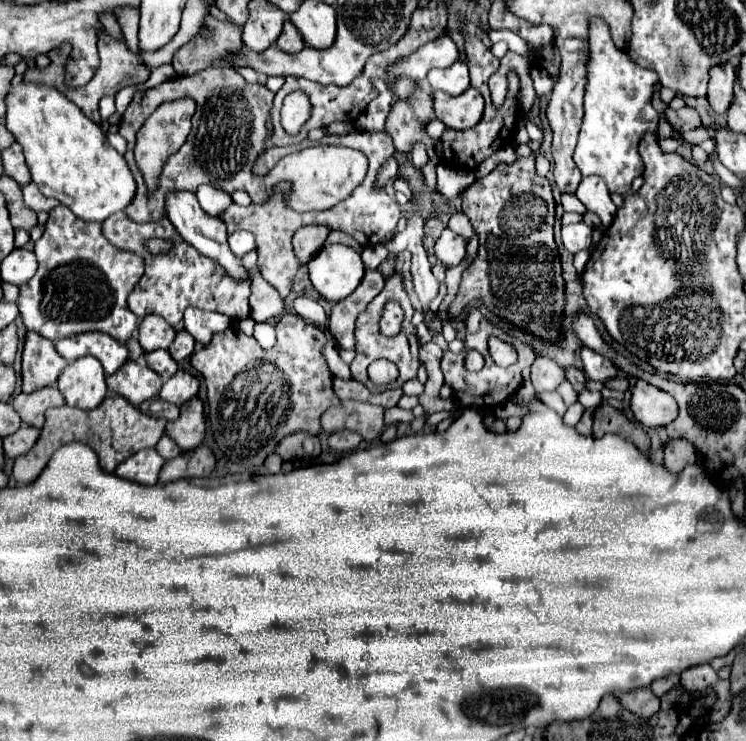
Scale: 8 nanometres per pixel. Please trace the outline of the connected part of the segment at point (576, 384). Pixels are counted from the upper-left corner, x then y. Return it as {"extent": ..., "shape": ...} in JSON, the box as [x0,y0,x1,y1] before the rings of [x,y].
{"extent":[567,367,585,393],"shape":[[[571,367],[571,369],[567,369],[567,379],[569,379],[569,383],[573,385],[573,389],[575,389],[577,393],[583,391],[583,383],[585,383],[585,375],[583,375],[583,371]]]}

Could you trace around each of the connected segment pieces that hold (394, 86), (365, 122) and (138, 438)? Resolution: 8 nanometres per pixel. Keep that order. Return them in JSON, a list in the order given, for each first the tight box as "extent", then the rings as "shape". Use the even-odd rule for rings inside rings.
[{"extent":[389,81,415,99],"shape":[[[395,81],[395,83],[391,83],[391,85],[389,85],[389,89],[391,89],[397,97],[401,97],[401,99],[409,97],[409,95],[411,95],[411,91],[413,91],[413,87],[415,87],[415,83],[413,83],[413,81]]]},{"extent":[357,78,391,129],"shape":[[[373,78],[372,83],[379,91],[379,95],[369,103],[369,107],[363,111],[363,115],[357,119],[357,125],[361,129],[383,129],[385,117],[391,109],[391,93],[387,89],[386,83],[380,78]]]},{"extent":[13,395,167,483],"shape":[[[109,395],[103,399],[103,403],[95,409],[75,409],[75,407],[59,407],[59,409],[49,409],[47,411],[47,423],[41,429],[41,435],[37,439],[37,443],[33,445],[33,451],[21,455],[19,459],[15,459],[13,465],[13,477],[17,483],[33,483],[43,467],[47,465],[47,461],[51,459],[51,455],[65,443],[71,441],[79,441],[85,443],[89,447],[93,447],[93,451],[99,457],[101,469],[107,473],[113,473],[115,467],[125,461],[129,455],[147,449],[147,447],[155,447],[157,441],[161,439],[161,435],[165,433],[165,423],[167,419],[155,419],[149,417],[145,413],[141,413],[137,407],[133,407],[127,399],[123,399],[121,395]]]}]

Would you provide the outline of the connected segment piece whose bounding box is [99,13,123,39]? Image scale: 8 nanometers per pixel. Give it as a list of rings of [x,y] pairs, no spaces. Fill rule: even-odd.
[[[100,13],[100,22],[109,34],[116,39],[123,39],[122,31],[116,19],[111,13]]]

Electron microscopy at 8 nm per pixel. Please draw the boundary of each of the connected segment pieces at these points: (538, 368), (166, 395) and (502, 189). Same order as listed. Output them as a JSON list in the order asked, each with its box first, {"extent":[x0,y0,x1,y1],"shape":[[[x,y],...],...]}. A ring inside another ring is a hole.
[{"extent":[531,357,565,391],"shape":[[[537,357],[531,365],[531,381],[535,389],[555,391],[565,381],[565,369],[549,357]]]},{"extent":[159,371,199,405],"shape":[[[177,371],[163,383],[159,397],[173,405],[183,405],[191,397],[195,397],[197,391],[199,391],[199,381],[187,371]]]},{"extent":[449,153,565,341],"shape":[[[535,153],[511,165],[497,165],[487,177],[477,179],[461,199],[463,213],[471,219],[479,237],[479,249],[473,263],[463,271],[449,317],[459,315],[471,299],[483,299],[489,313],[533,335],[559,341],[565,283],[561,277],[561,257],[553,239],[555,201],[549,179],[535,171]]]}]

